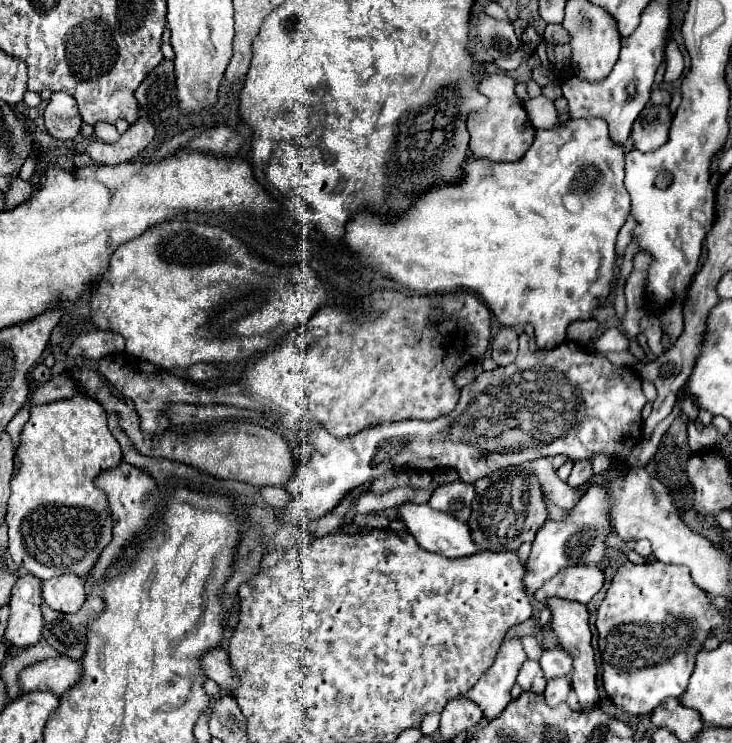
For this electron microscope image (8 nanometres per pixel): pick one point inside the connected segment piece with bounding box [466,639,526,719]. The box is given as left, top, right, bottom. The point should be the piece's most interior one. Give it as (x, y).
(492, 692)

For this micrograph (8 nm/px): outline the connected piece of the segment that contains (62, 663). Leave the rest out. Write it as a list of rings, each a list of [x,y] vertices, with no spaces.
[[[56,657],[48,661],[38,661],[20,671],[18,683],[22,693],[48,691],[52,695],[62,695],[80,677],[80,665],[68,657]]]

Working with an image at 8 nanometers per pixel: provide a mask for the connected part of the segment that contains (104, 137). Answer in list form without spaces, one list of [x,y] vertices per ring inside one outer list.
[[[96,123],[94,129],[96,129],[96,133],[94,133],[96,139],[100,139],[104,143],[116,143],[120,139],[120,133],[118,133],[116,125],[112,125],[112,123]]]

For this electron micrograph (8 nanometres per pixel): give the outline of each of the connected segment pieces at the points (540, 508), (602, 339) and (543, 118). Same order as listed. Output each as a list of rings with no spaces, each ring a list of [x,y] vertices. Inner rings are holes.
[[[508,467],[500,469],[498,473],[492,473],[484,479],[478,479],[474,483],[476,487],[476,503],[472,505],[472,519],[468,519],[472,539],[484,549],[484,551],[502,551],[502,539],[506,539],[504,549],[516,551],[524,541],[534,541],[536,531],[544,525],[548,513],[546,513],[546,501],[544,491],[540,487],[538,477],[528,467]],[[502,505],[506,505],[506,513],[502,513]],[[510,525],[524,525],[522,533],[518,537],[506,537],[506,527]]]
[[[606,329],[596,341],[594,341],[594,349],[598,353],[614,353],[621,352],[629,348],[629,340],[623,332],[618,329]]]
[[[544,95],[528,99],[524,103],[524,107],[526,107],[530,123],[535,129],[550,129],[559,123],[554,101]]]

